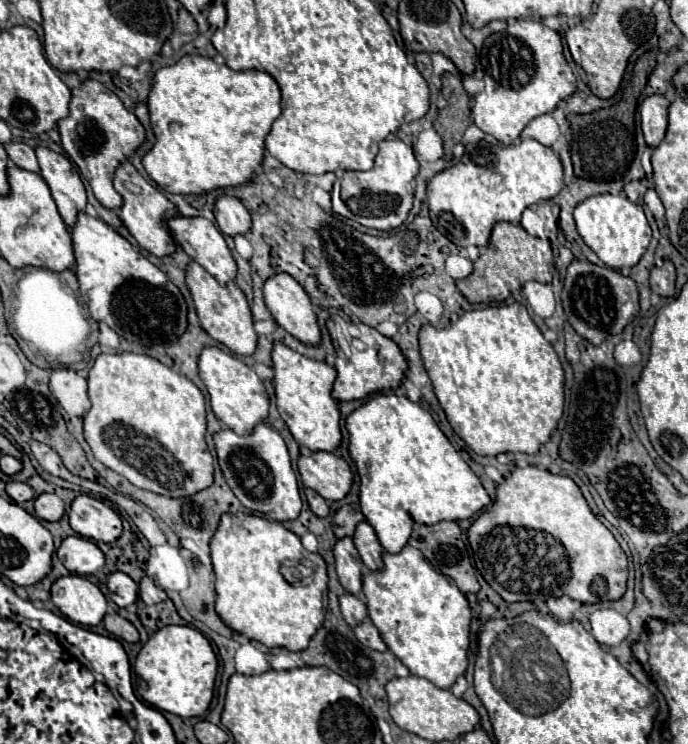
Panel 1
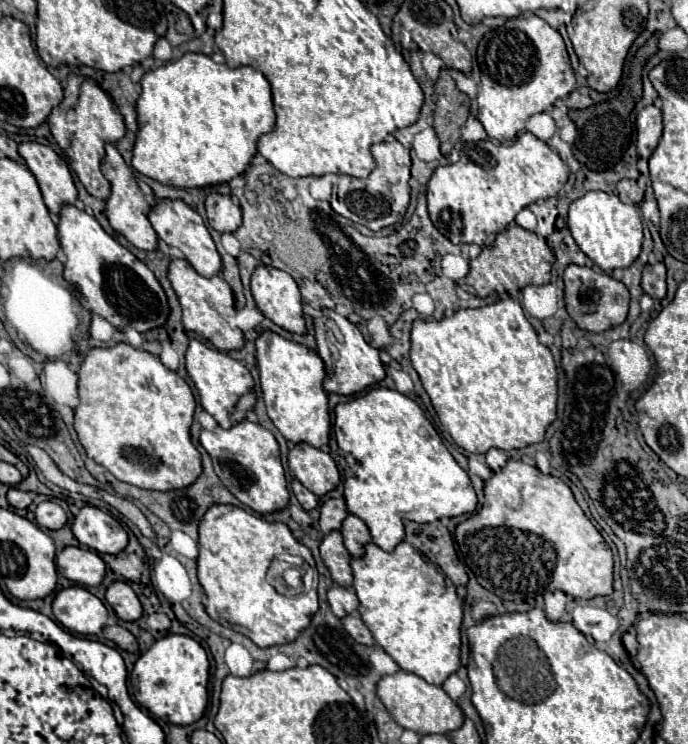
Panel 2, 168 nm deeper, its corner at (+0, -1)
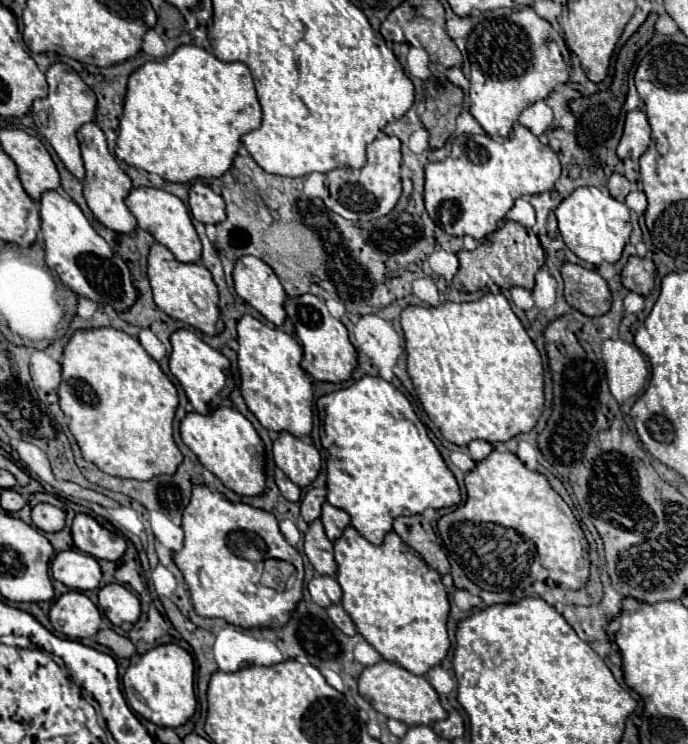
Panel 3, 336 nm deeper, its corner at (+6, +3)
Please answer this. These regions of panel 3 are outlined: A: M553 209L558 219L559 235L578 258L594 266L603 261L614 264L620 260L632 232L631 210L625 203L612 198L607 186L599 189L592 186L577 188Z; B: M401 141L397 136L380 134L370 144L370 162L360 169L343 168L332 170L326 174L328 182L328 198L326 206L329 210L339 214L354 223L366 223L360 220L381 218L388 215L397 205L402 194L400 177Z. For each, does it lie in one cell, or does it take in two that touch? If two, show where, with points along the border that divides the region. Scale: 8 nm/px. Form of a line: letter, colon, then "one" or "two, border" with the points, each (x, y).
A: one
B: one

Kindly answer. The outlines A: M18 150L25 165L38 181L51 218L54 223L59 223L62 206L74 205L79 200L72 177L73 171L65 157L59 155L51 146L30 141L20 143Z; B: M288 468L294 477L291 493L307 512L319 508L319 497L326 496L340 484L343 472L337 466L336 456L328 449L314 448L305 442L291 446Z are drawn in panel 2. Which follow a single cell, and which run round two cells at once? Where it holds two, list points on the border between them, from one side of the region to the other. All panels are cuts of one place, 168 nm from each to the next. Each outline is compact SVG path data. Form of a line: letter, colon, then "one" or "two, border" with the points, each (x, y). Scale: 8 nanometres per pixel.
A: one
B: two, border (294, 478), (306, 487), (318, 497)

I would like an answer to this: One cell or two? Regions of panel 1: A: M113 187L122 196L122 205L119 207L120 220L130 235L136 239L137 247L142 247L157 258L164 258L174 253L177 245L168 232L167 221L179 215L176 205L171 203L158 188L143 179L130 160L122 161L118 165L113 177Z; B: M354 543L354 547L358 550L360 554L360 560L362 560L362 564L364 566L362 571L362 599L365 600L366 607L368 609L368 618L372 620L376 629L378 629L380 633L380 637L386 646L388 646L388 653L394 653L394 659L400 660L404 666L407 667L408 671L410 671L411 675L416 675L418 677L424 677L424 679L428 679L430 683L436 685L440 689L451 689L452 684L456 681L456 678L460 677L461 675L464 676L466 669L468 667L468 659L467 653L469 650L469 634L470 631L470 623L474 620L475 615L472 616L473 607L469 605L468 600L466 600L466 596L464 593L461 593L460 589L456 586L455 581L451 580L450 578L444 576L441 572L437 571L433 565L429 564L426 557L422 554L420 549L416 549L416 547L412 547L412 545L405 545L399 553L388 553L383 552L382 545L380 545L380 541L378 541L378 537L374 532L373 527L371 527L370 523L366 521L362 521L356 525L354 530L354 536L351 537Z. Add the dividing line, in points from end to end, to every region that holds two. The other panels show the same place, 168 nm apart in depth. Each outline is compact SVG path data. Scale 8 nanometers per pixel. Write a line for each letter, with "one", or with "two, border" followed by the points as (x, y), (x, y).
A: one
B: two, border (382, 551), (382, 568), (369, 570), (364, 567)

